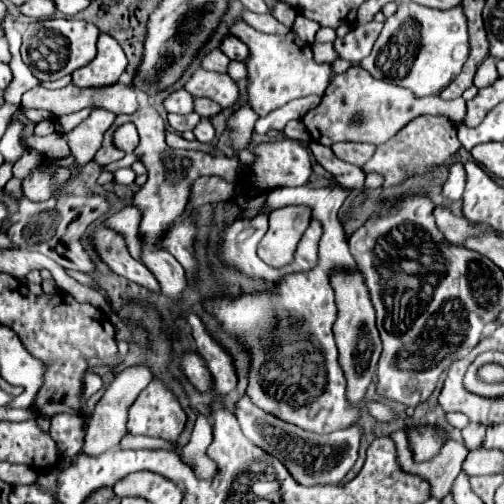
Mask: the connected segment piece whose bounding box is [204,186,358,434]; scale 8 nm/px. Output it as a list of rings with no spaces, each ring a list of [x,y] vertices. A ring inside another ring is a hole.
[[[300,186],[300,188],[276,188],[268,192],[266,203],[262,210],[245,209],[242,213],[243,219],[250,219],[260,213],[270,214],[270,210],[284,208],[284,206],[308,206],[312,210],[312,218],[322,222],[324,236],[320,240],[320,260],[316,268],[310,272],[298,272],[298,274],[288,274],[278,286],[276,292],[268,294],[254,294],[254,296],[242,296],[242,298],[208,298],[204,300],[204,308],[212,312],[224,326],[228,334],[240,336],[252,350],[252,370],[250,370],[250,384],[248,384],[248,398],[262,408],[268,414],[278,416],[284,422],[292,422],[304,430],[310,432],[334,432],[340,428],[348,428],[352,422],[358,418],[358,408],[352,408],[346,400],[346,380],[342,374],[342,368],[338,364],[338,348],[334,342],[332,326],[336,322],[336,302],[334,302],[334,288],[332,288],[332,274],[334,272],[354,272],[356,262],[352,254],[348,252],[348,236],[344,234],[342,224],[338,222],[338,214],[348,200],[352,190],[348,188],[310,188],[310,186]]]

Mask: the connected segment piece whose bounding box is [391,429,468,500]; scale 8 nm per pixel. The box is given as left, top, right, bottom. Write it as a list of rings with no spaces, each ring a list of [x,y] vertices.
[[[406,429],[394,431],[391,434],[391,437],[396,444],[397,458],[399,460],[400,467],[409,474],[418,475],[427,480],[431,485],[432,498],[438,498],[438,500],[440,500],[440,498],[444,498],[446,494],[448,494],[448,490],[450,490],[452,482],[454,482],[454,478],[460,474],[460,464],[464,462],[464,456],[468,454],[468,448],[466,448],[462,442],[452,440],[452,444],[446,444],[446,446],[440,450],[440,454],[434,456],[434,458],[431,458],[426,462],[416,462],[410,450],[407,433],[403,430]]]

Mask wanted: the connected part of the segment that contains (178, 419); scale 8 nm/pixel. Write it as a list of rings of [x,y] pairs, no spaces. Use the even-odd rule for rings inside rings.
[[[152,380],[128,410],[128,432],[176,442],[186,424],[186,414],[176,396],[160,380]]]

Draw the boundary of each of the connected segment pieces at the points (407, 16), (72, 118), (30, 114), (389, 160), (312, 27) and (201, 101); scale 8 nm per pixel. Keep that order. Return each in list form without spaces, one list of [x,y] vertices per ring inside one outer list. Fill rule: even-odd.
[[[402,2],[396,14],[386,18],[370,56],[366,56],[360,66],[374,78],[408,88],[416,98],[424,98],[440,94],[460,74],[468,50],[468,20],[460,4],[440,10]]]
[[[87,107],[80,112],[69,114],[66,116],[59,117],[57,122],[63,132],[67,133],[74,129],[80,122],[84,121],[93,110],[93,107]]]
[[[21,107],[19,113],[23,114],[26,118],[35,123],[38,123],[47,118],[53,118],[53,114],[46,110],[25,109]]]
[[[418,116],[416,120],[408,122],[406,128],[402,128],[386,144],[380,144],[376,150],[370,144],[354,144],[354,142],[332,144],[332,150],[338,158],[362,166],[364,172],[380,172],[386,178],[384,188],[400,184],[417,175],[424,175],[428,172],[426,168],[442,166],[454,152],[458,152],[458,148],[460,140],[456,136],[456,128],[448,118],[442,116]]]
[[[298,14],[298,16],[296,16],[296,22],[294,22],[294,26],[292,26],[292,30],[294,30],[304,42],[308,42],[308,44],[314,42],[314,34],[318,32],[318,28],[320,28],[320,24],[314,22],[314,20],[310,20],[310,18],[306,18],[304,14]]]
[[[196,98],[196,100],[194,100],[194,112],[200,114],[200,116],[212,118],[212,116],[218,114],[220,110],[222,110],[222,108],[220,108],[216,102],[208,100],[208,98]]]

